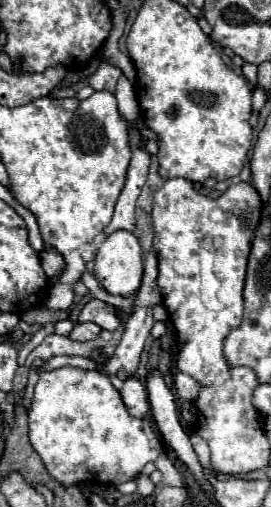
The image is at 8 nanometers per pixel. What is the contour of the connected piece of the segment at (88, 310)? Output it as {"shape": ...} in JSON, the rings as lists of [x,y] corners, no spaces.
{"shape":[[[90,299],[82,307],[82,311],[78,315],[78,321],[80,323],[94,321],[106,331],[114,331],[114,329],[118,329],[122,325],[122,317],[116,315],[116,309],[112,305],[108,305],[108,303],[104,303],[104,301],[100,301],[100,299]]]}

